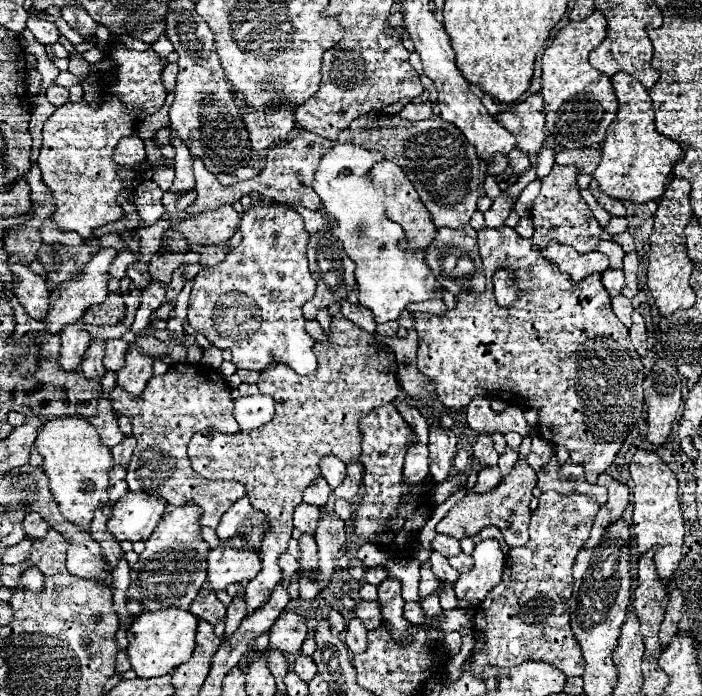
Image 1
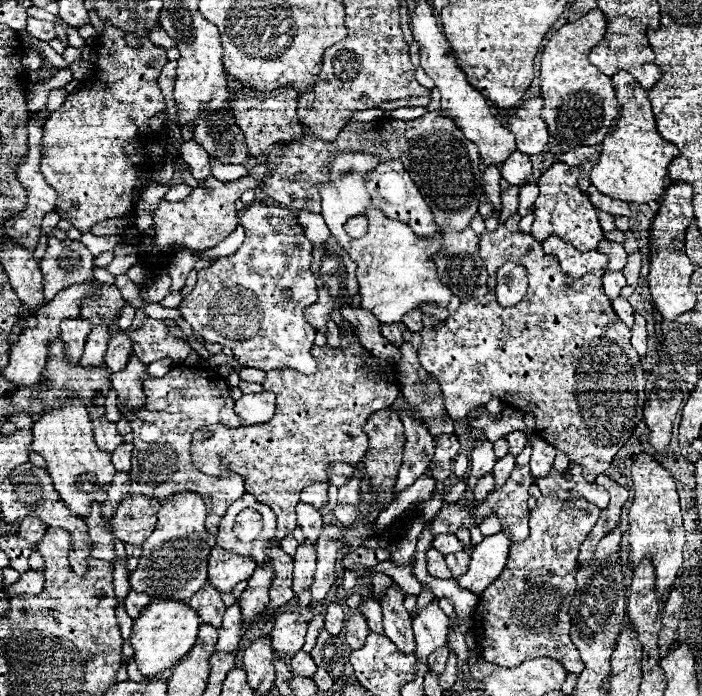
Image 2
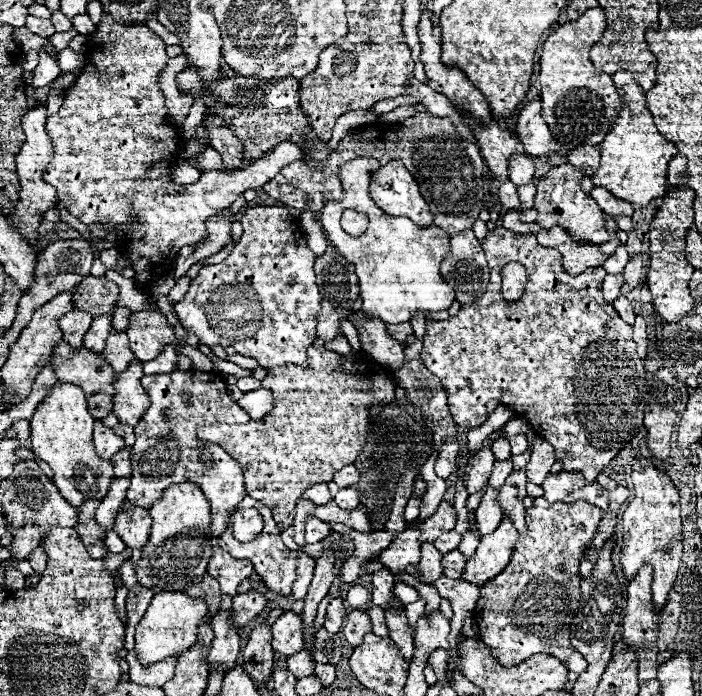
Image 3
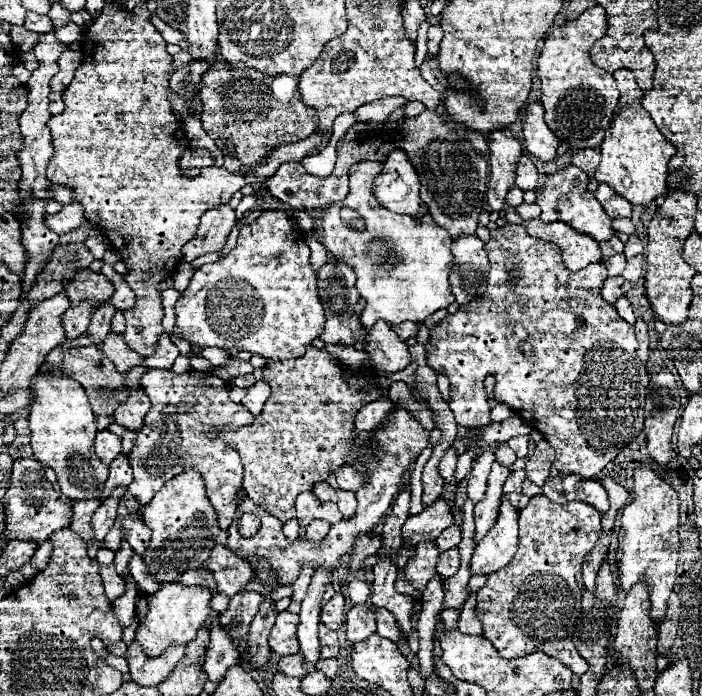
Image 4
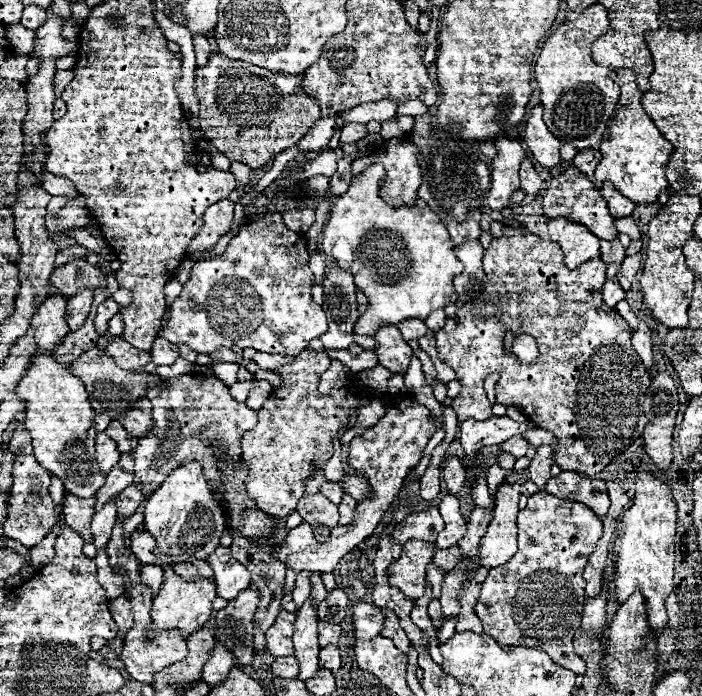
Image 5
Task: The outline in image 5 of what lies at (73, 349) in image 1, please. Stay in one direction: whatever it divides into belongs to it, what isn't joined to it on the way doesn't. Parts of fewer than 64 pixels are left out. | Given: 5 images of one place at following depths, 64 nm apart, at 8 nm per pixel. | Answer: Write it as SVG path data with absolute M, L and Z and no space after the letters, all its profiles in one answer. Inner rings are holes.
M82 288L82 290L78 290L74 296L70 296L68 298L68 310L66 310L66 322L68 322L68 326L70 326L70 330L74 332L74 330L78 330L82 324L84 324L84 320L86 320L86 316L88 316L88 312L90 312L90 304L92 304L92 290L88 290L88 288Z

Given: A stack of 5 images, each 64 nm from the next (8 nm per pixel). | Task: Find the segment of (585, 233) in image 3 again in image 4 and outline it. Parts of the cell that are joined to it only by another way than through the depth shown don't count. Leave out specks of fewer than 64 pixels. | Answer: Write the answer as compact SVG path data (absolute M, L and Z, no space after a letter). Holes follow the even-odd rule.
M568 166L556 174L550 174L544 182L544 188L536 192L536 204L542 208L540 218L544 222L566 222L576 230L590 234L592 238L596 238L596 242L606 242L614 236L612 220L602 210L602 204L594 198L594 192L588 190L588 182L588 176L576 166Z

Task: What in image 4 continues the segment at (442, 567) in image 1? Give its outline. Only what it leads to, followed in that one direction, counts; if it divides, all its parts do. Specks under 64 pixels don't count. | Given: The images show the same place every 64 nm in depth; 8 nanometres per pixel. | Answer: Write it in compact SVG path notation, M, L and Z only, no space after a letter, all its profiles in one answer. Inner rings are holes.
M418 542L414 546L414 556L404 564L402 574L408 584L412 584L418 592L422 592L428 580L436 574L438 548L434 542Z

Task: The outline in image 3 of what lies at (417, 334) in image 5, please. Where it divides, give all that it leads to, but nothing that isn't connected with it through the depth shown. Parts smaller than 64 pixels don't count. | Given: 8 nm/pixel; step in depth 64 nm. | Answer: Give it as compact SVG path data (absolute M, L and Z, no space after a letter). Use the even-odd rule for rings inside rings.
M406 322L406 324L402 324L402 326L388 326L388 330L390 330L390 334L394 334L394 338L398 340L398 342L406 342L406 338L412 334L412 326L410 326L410 322Z

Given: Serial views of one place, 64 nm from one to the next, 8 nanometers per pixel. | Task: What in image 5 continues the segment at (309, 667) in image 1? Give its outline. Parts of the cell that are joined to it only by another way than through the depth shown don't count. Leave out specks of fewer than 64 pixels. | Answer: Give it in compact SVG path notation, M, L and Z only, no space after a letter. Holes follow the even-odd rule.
M286 656L286 658L276 658L272 662L272 674L276 678L296 678L298 676L298 662L294 656Z

